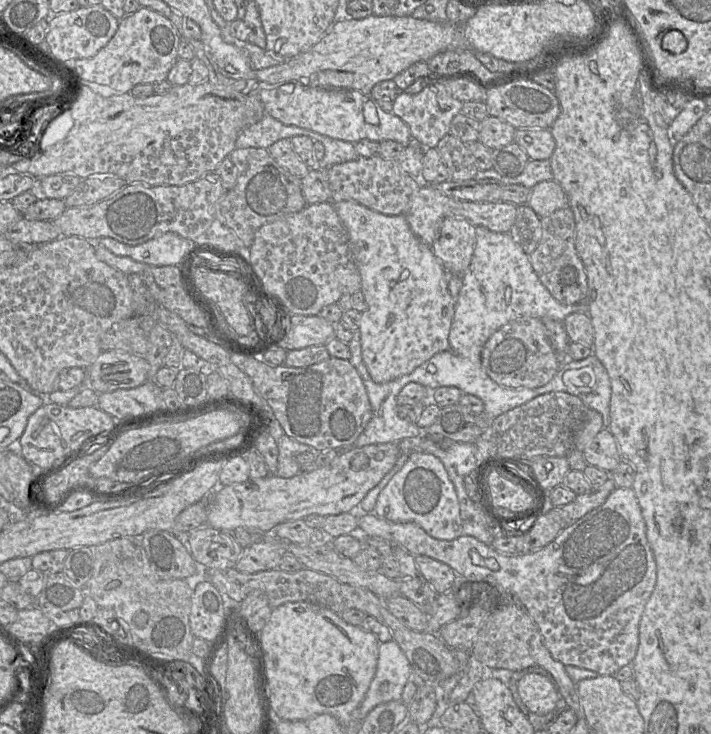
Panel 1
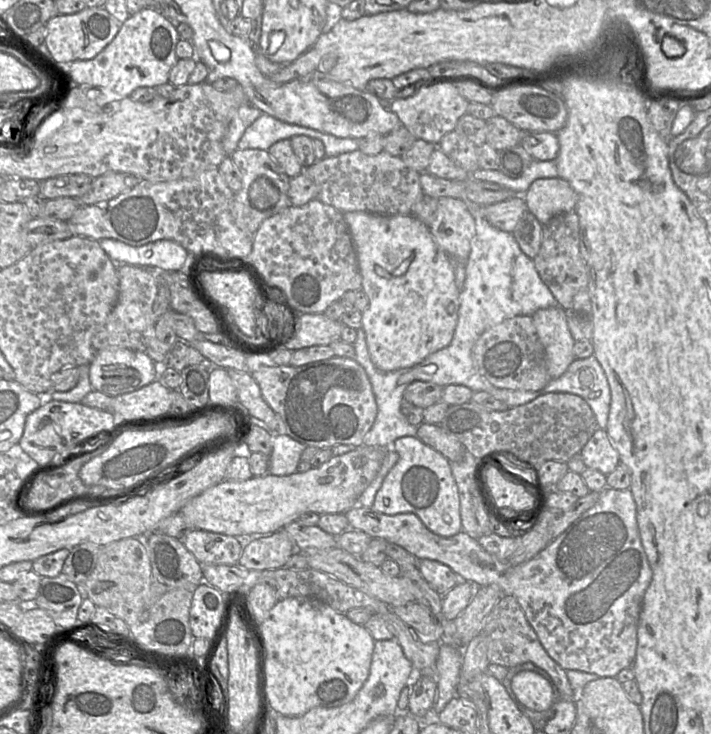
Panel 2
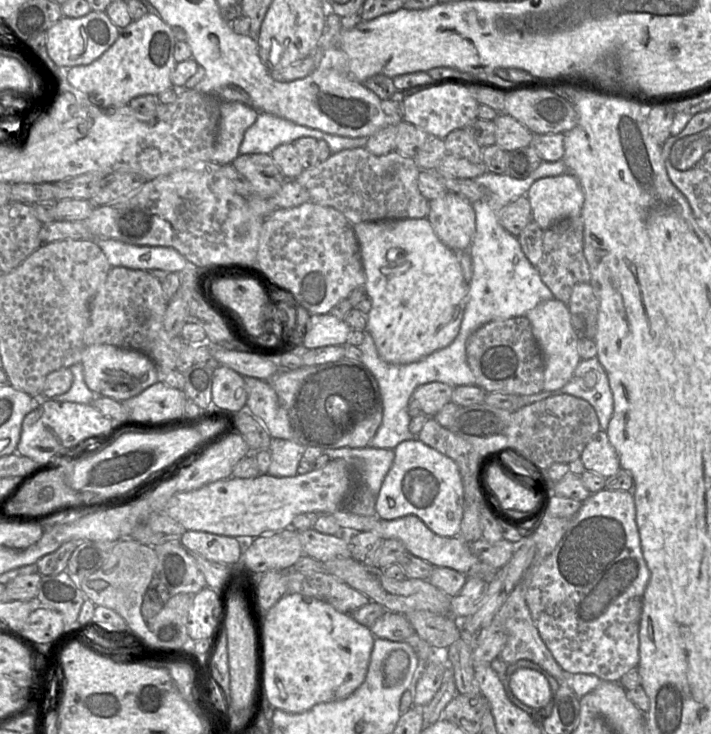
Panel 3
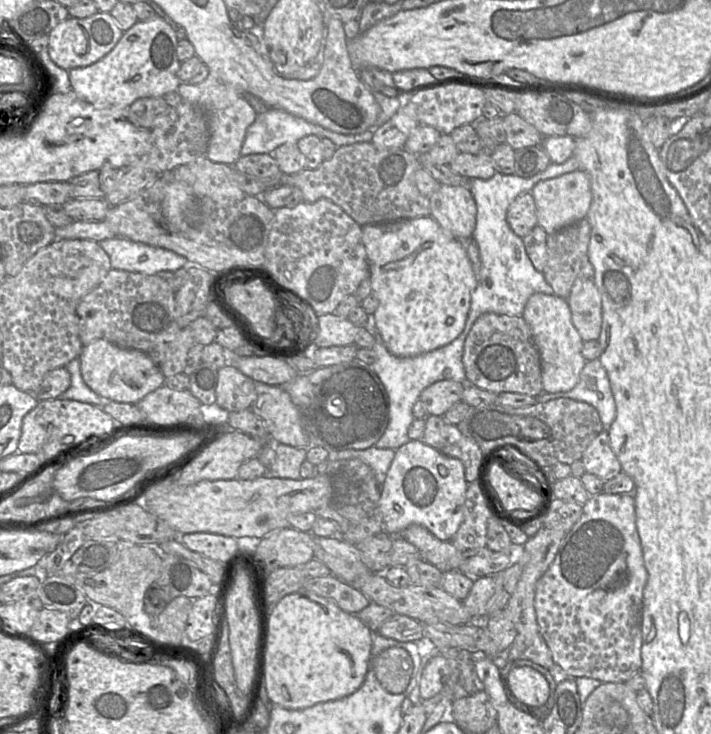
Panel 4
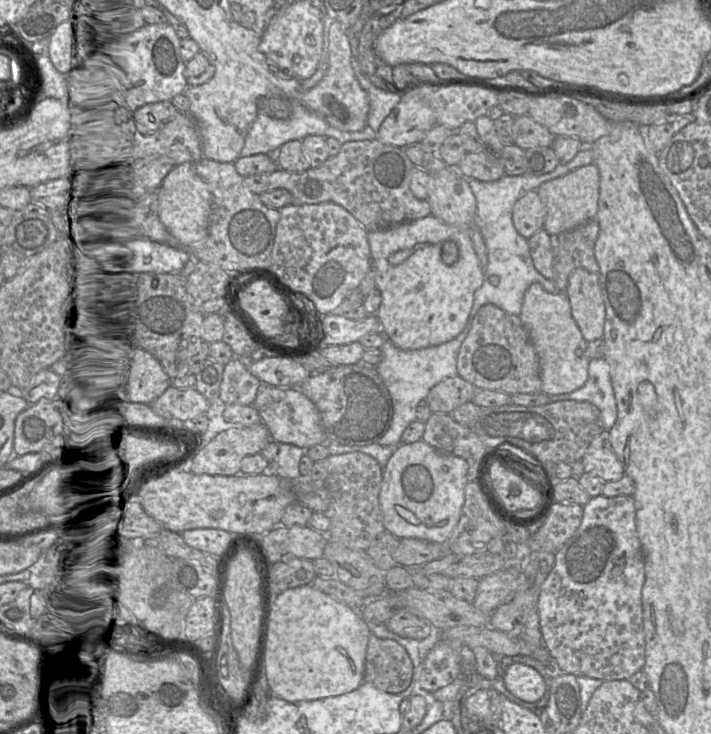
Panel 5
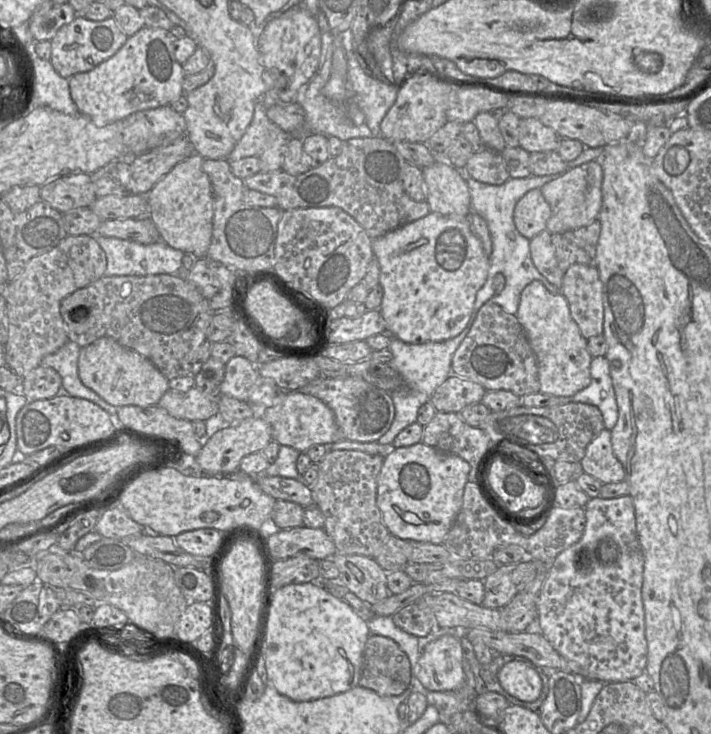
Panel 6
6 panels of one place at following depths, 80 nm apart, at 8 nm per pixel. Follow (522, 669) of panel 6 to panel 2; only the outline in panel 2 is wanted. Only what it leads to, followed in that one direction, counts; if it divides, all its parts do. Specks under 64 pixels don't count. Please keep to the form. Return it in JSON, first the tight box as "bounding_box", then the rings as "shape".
{"bounding_box":[511,670,558,711],"shape":[[[531,670],[518,672],[511,681],[511,689],[518,701],[534,711],[551,709],[558,694],[550,678]]]}

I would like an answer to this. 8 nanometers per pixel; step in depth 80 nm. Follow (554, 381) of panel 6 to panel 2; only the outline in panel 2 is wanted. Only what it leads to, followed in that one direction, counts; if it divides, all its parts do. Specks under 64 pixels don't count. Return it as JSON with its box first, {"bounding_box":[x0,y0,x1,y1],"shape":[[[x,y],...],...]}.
{"bounding_box":[532,306,575,379],"shape":[[[560,306],[539,309],[532,319],[546,353],[548,375],[557,379],[575,359],[575,340],[568,327],[567,311]]]}

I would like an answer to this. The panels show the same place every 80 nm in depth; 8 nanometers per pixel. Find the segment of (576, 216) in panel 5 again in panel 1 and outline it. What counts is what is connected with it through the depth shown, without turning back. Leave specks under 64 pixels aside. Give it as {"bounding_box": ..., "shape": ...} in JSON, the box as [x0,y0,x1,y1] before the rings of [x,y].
{"bounding_box":[527,180,569,218],"shape":[[[554,180],[541,181],[531,188],[527,204],[540,218],[569,207],[566,193]]]}

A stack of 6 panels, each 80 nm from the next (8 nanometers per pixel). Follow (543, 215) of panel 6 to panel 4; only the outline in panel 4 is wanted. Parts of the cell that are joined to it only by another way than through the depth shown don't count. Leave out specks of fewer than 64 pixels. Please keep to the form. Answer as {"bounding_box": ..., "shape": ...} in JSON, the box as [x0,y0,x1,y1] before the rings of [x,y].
{"bounding_box":[506,191,537,237],"shape":[[[531,191],[520,194],[508,207],[506,219],[519,237],[528,235],[537,225],[536,205]]]}

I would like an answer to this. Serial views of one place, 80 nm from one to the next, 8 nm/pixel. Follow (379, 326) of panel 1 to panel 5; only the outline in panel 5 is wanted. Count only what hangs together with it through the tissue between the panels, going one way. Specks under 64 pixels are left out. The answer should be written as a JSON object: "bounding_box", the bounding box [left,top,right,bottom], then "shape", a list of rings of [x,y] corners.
{"bounding_box":[367,214,484,350],"shape":[[[430,214],[426,217],[403,222],[382,230],[370,231],[368,232],[367,237],[372,257],[372,268],[376,271],[376,288],[379,289],[382,297],[380,307],[376,312],[376,316],[380,322],[381,333],[401,350],[428,348],[446,343],[456,338],[466,326],[473,305],[474,292],[482,285],[484,280],[484,271],[475,253],[469,234],[469,228],[459,228],[448,225]]]}

